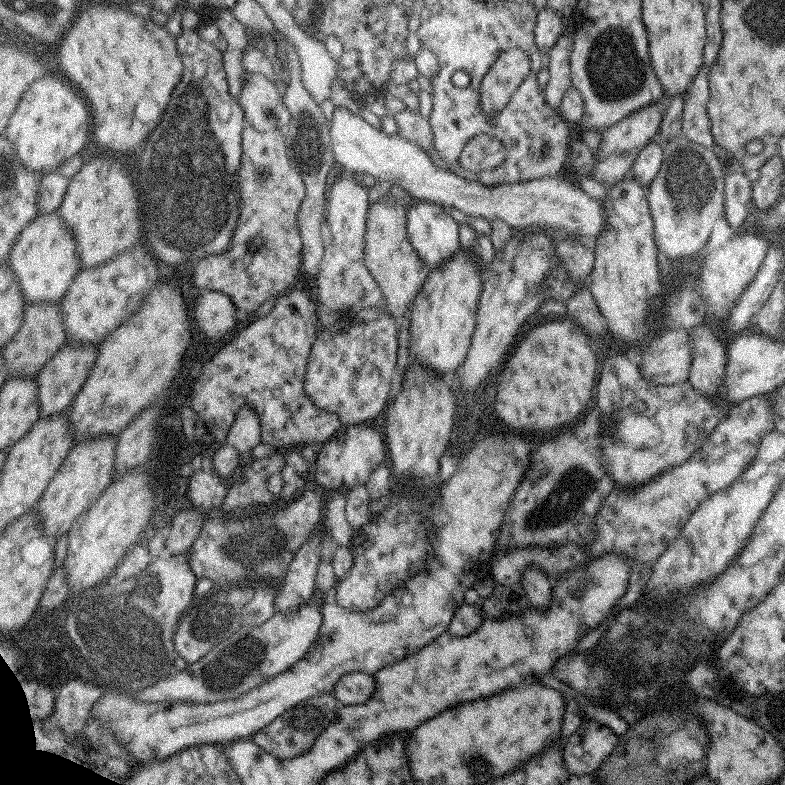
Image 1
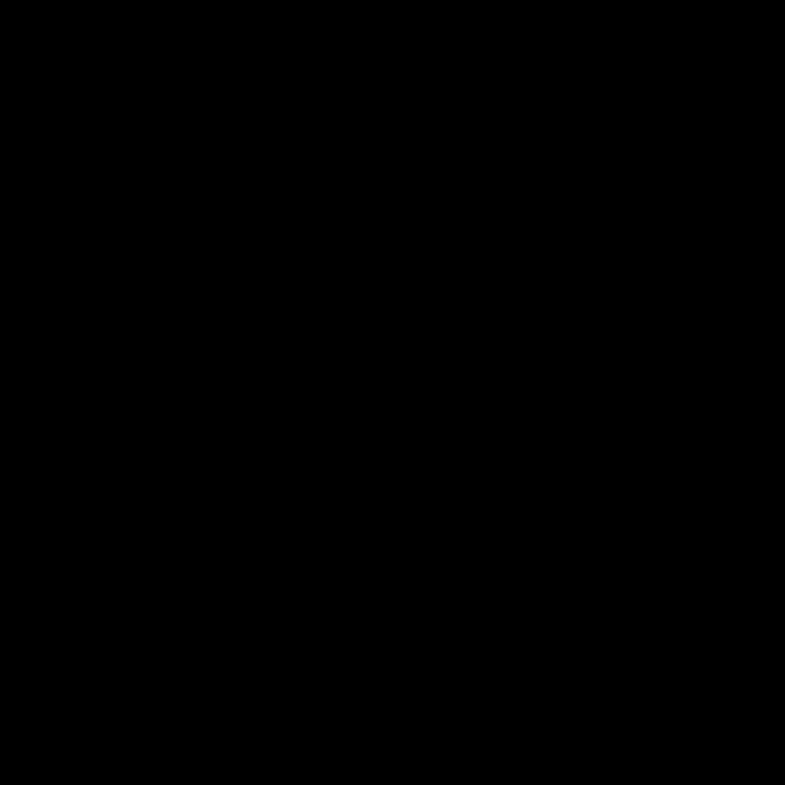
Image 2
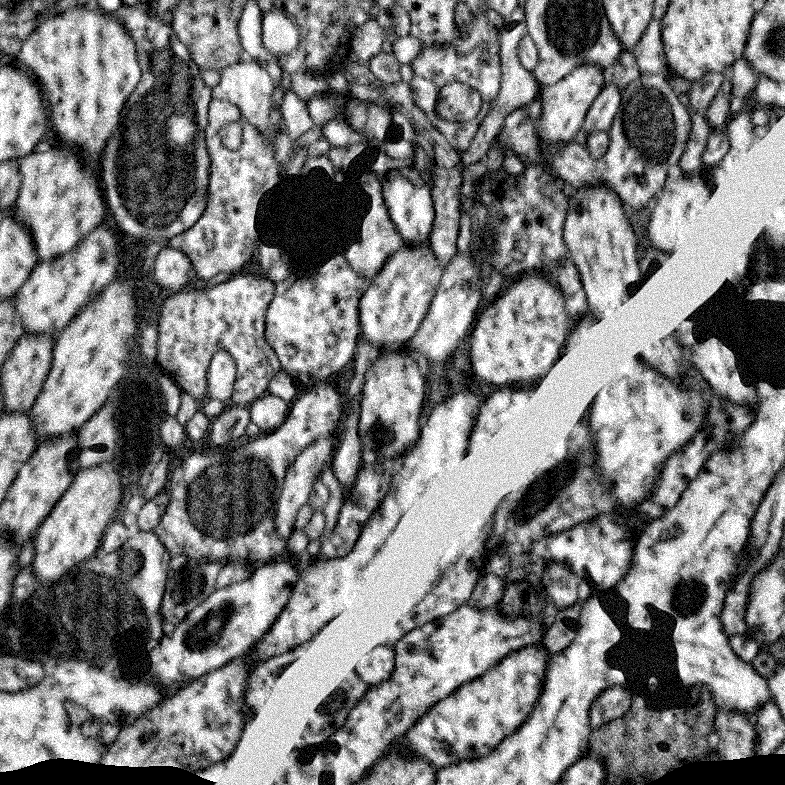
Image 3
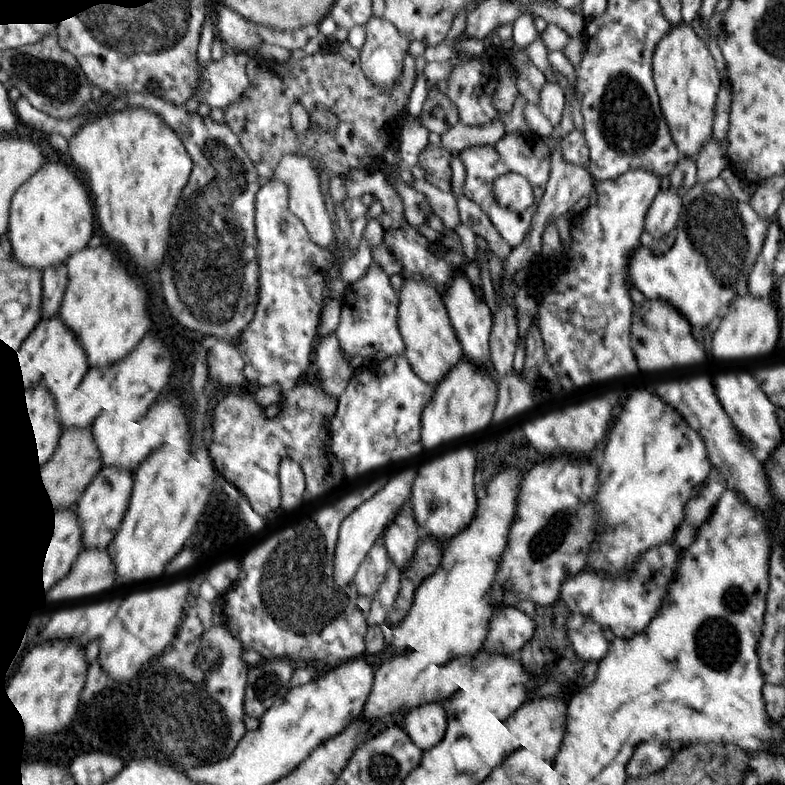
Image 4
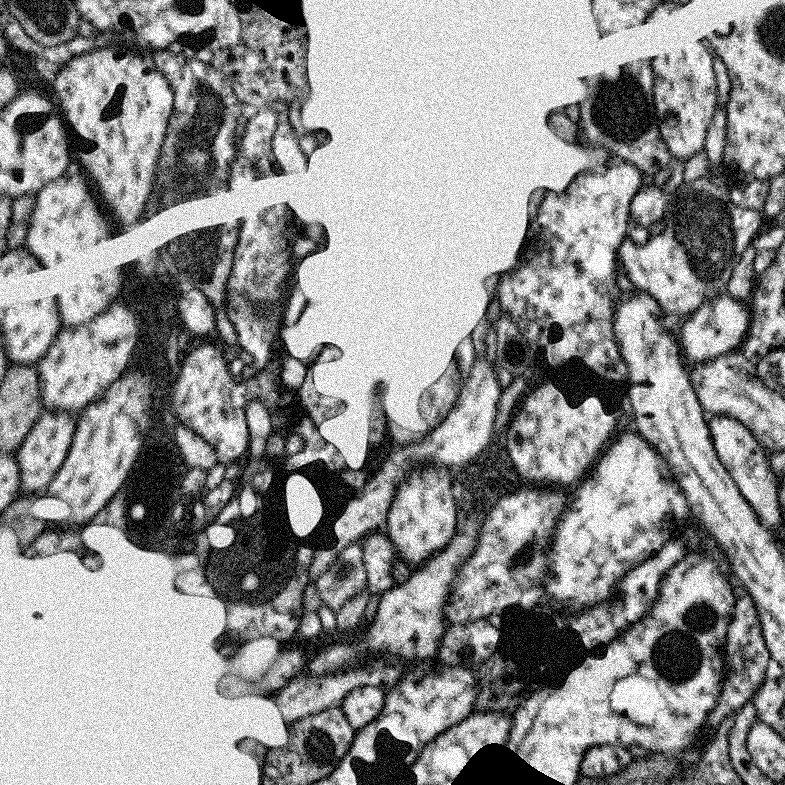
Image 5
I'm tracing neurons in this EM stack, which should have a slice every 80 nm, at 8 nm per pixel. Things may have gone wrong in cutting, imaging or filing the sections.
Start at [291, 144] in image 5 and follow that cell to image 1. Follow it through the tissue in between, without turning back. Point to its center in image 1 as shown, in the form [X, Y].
[265, 108]

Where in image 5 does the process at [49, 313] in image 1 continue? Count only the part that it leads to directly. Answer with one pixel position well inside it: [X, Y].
[7, 419]

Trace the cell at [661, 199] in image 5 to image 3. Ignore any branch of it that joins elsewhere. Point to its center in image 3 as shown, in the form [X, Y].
[599, 118]

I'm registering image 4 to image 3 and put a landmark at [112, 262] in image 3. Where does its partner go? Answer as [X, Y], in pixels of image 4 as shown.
[168, 359]

